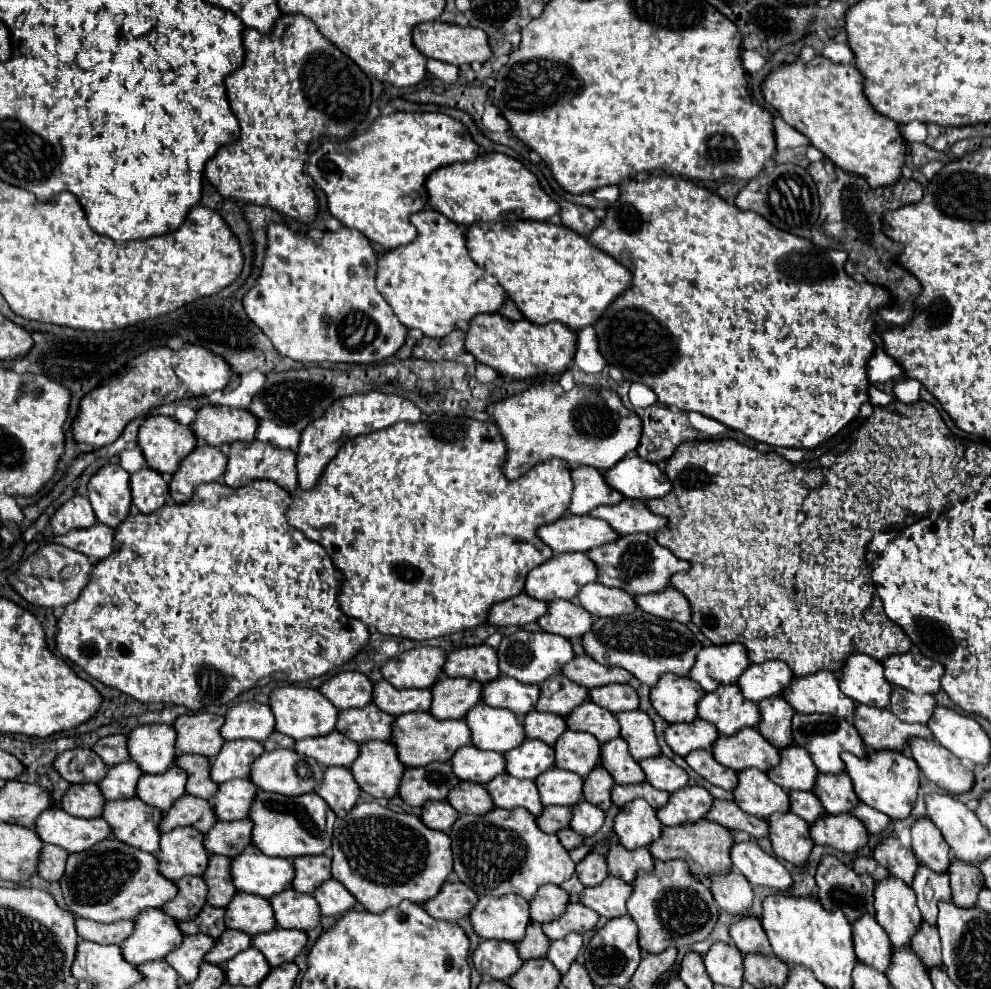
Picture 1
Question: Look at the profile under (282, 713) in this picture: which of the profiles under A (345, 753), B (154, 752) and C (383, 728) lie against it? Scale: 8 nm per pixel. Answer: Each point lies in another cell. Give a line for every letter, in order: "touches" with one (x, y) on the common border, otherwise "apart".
A: touches (316, 736)
B: apart
C: touches (338, 719)

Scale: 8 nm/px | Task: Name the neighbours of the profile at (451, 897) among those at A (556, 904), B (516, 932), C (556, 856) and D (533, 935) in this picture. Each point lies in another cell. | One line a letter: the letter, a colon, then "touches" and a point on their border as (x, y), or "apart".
A: apart
B: touches (474, 906)
C: touches (469, 887)
D: apart

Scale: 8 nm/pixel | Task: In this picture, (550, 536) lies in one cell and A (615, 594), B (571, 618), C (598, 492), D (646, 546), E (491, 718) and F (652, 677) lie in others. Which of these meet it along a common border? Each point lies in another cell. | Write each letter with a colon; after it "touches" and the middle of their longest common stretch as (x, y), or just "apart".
A: apart
B: apart
C: touches (578, 514)
D: touches (604, 544)
E: apart
F: apart

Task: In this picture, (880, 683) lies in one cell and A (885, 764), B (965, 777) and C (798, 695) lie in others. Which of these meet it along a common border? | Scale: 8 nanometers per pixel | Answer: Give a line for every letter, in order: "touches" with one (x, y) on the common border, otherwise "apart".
A: apart
B: apart
C: touches (843, 691)

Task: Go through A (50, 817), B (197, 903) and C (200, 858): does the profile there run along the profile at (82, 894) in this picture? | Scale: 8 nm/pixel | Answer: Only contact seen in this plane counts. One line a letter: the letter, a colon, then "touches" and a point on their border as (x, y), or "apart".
A: touches (90, 847)
B: touches (173, 897)
C: touches (162, 873)

